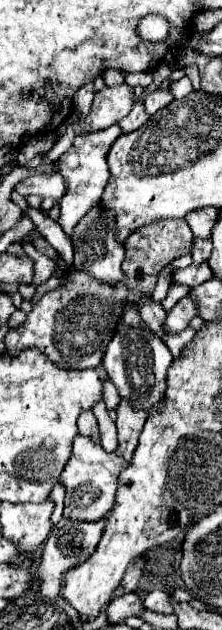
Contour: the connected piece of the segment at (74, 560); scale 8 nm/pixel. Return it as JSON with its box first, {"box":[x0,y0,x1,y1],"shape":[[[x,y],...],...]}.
{"box":[36,519,106,599],"shape":[[[60,519],[52,531],[50,531],[50,539],[44,543],[44,553],[42,553],[42,563],[40,567],[36,569],[36,579],[40,583],[40,593],[44,597],[50,597],[50,599],[56,599],[60,595],[60,589],[62,589],[62,575],[64,571],[68,571],[70,567],[76,567],[78,563],[86,561],[100,537],[102,537],[102,531],[106,527],[106,519],[100,519],[100,521],[92,521],[92,523],[86,523],[86,521],[70,521],[70,519]]]}

